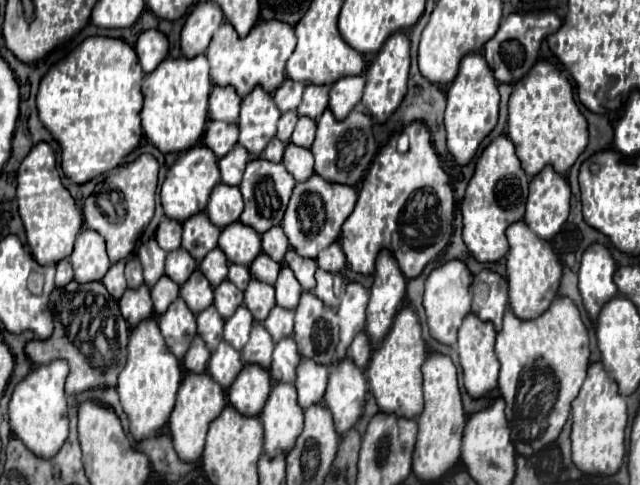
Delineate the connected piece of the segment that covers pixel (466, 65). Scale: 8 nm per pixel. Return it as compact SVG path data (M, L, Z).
M481 51L465 55L455 81L447 87L447 109L445 109L447 149L459 165L465 165L473 159L479 143L497 125L497 113L499 113L499 91L497 91L497 79L493 79L493 71L489 71L489 65L485 63Z

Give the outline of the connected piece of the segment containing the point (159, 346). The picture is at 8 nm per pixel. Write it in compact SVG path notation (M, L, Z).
M149 317L145 323L139 323L131 329L129 347L127 347L127 363L119 373L117 393L121 397L121 407L129 417L131 433L135 439L143 439L159 433L169 421L171 409L175 405L175 393L181 383L181 363L179 359L165 347L161 339L161 331L157 327L157 319Z

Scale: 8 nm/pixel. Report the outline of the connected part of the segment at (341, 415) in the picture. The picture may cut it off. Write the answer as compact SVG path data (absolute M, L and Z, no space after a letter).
M345 357L341 363L329 365L329 385L323 403L333 415L339 435L349 431L363 413L367 397L367 379L353 359Z

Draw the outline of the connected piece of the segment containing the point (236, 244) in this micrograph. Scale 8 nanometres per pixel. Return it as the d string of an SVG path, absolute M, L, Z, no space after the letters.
M237 221L221 231L219 247L231 263L251 265L251 261L261 253L261 235L253 231L253 227Z

